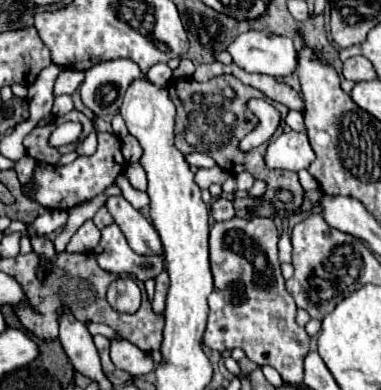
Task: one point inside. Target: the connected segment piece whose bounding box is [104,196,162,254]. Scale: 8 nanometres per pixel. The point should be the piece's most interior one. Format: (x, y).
(141, 236)

